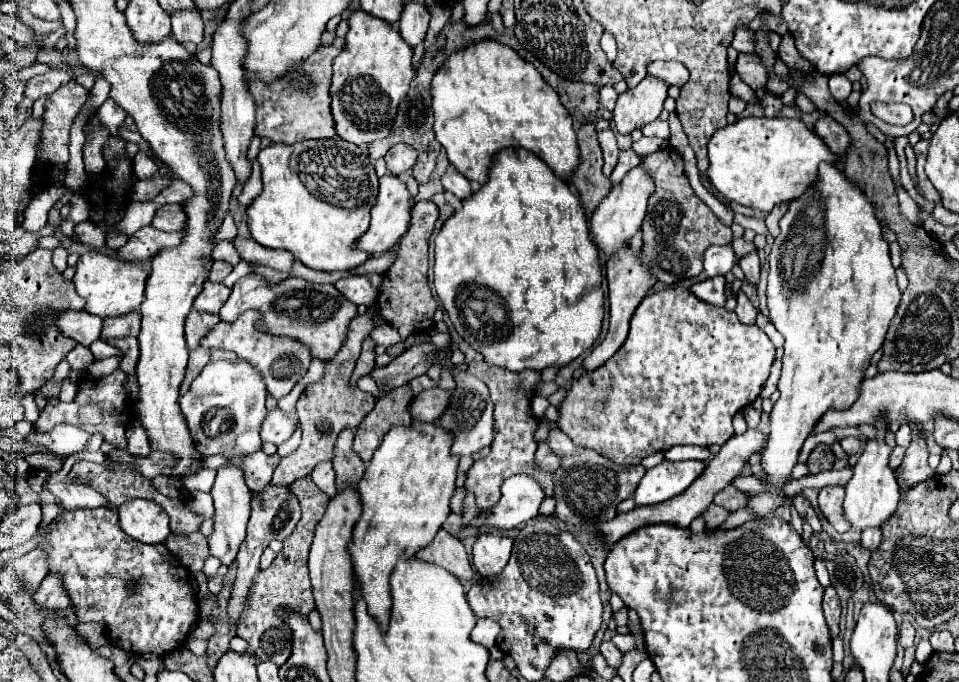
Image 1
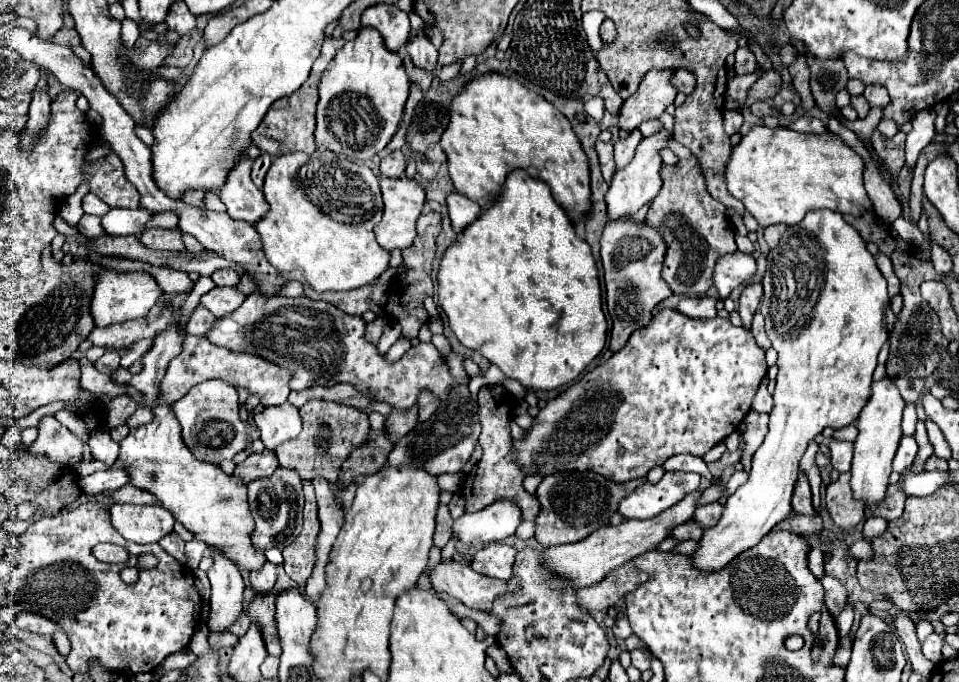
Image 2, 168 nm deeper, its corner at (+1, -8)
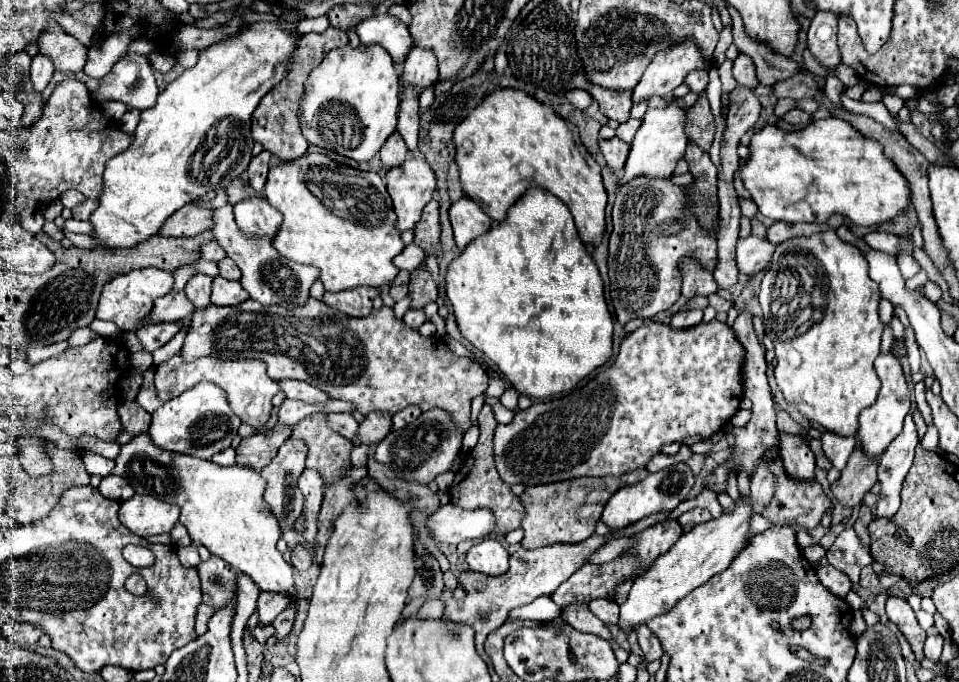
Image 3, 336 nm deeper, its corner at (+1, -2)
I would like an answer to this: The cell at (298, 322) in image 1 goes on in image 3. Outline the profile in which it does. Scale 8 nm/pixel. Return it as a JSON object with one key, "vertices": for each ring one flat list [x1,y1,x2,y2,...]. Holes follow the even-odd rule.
{"vertices":[[309,297,303,307,283,309,279,305,261,307,257,301,247,299,235,307,217,307,207,305,203,311,195,311,189,321,189,331,185,335,185,343,181,347,183,361,195,361,199,357,217,357,217,359,261,359,267,363,267,375,271,379,299,379,315,385,325,391,331,399,343,399,353,403,357,411,367,415,369,411,385,411,397,413,407,405,417,405,421,411,429,409,445,409,455,425,467,433,471,427,471,401,481,395,489,377,481,365,473,363,467,357,457,357,449,351,449,347,433,337,421,337,417,329,409,329,401,319,395,317,391,307,381,307,367,317,347,317,337,309,331,309,323,301]]}

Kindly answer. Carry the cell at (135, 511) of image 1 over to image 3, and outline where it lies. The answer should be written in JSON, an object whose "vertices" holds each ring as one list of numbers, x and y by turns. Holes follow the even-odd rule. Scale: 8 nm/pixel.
{"vertices":[[133,495,121,503,121,523,139,537,169,533,179,519,179,507,147,495]]}

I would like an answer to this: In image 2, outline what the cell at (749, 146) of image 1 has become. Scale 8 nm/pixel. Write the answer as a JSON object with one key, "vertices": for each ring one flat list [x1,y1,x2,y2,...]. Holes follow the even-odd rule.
{"vertices":[[757,125,731,149,725,169,725,183,729,193,745,205,761,227,775,223,797,225,811,209,831,209,851,215,861,215,871,209,871,201,863,187,863,159,837,135,801,135,789,127,771,129]]}

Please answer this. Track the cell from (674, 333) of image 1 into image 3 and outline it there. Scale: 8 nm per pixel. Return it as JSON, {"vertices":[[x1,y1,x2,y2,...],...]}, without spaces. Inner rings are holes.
{"vertices":[[717,319,685,331,647,321,623,339,617,359,585,387,557,399,537,401,529,409,517,411,511,423,499,425,493,435,497,471,507,485,545,485,577,477,623,475,645,467,665,443,693,445,705,441,721,431,739,409,743,397,743,355,745,351,735,331]]}

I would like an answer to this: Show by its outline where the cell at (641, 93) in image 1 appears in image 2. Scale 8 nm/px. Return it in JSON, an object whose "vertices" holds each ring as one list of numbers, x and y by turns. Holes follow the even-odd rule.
{"vertices":[[649,71,643,81,639,83,639,89,625,99,619,115,617,125,621,131,637,129,643,121,657,119,667,105,675,101,677,89,669,83,673,71]]}

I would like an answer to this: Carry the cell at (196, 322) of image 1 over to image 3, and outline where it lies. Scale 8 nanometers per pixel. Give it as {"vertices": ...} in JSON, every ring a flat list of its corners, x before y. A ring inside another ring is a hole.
{"vertices":[[197,273,187,281,185,293,195,303,197,309,203,309,211,303,211,283,213,283,213,277,207,277,203,273]]}

